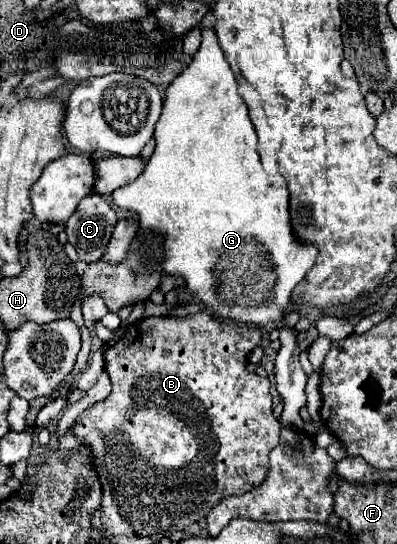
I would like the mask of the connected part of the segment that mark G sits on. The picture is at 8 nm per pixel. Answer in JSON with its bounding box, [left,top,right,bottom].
[114,28,318,430]

